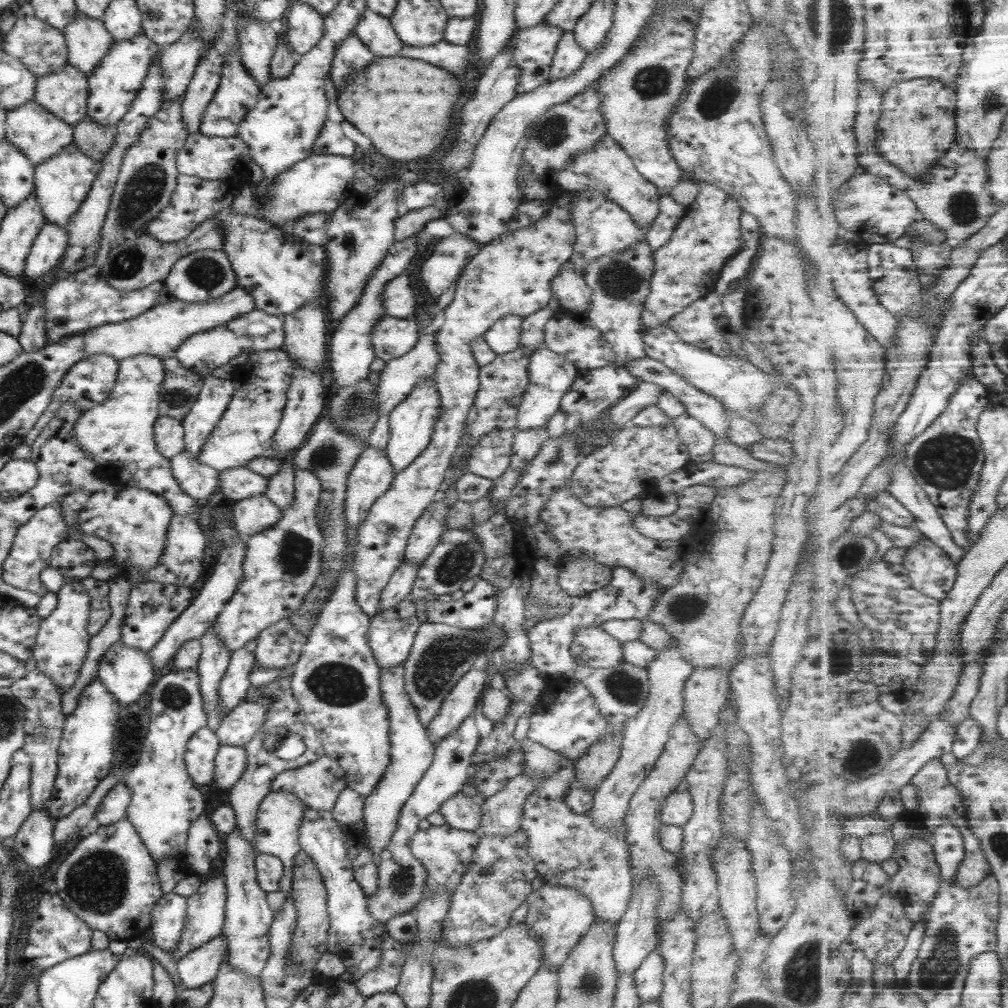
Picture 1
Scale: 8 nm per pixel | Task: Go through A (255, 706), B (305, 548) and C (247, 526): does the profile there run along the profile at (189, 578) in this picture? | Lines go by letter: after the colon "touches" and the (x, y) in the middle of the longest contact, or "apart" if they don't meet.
A: apart
B: apart
C: apart

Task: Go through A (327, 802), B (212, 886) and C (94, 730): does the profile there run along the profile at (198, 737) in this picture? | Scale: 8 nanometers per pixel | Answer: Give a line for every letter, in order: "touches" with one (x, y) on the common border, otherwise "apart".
A: apart
B: apart
C: apart

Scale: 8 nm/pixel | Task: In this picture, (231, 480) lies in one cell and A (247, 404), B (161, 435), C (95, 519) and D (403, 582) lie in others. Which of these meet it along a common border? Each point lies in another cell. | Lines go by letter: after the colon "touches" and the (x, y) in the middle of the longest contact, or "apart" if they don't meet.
A: touches (231, 467)
B: apart
C: apart
D: apart

